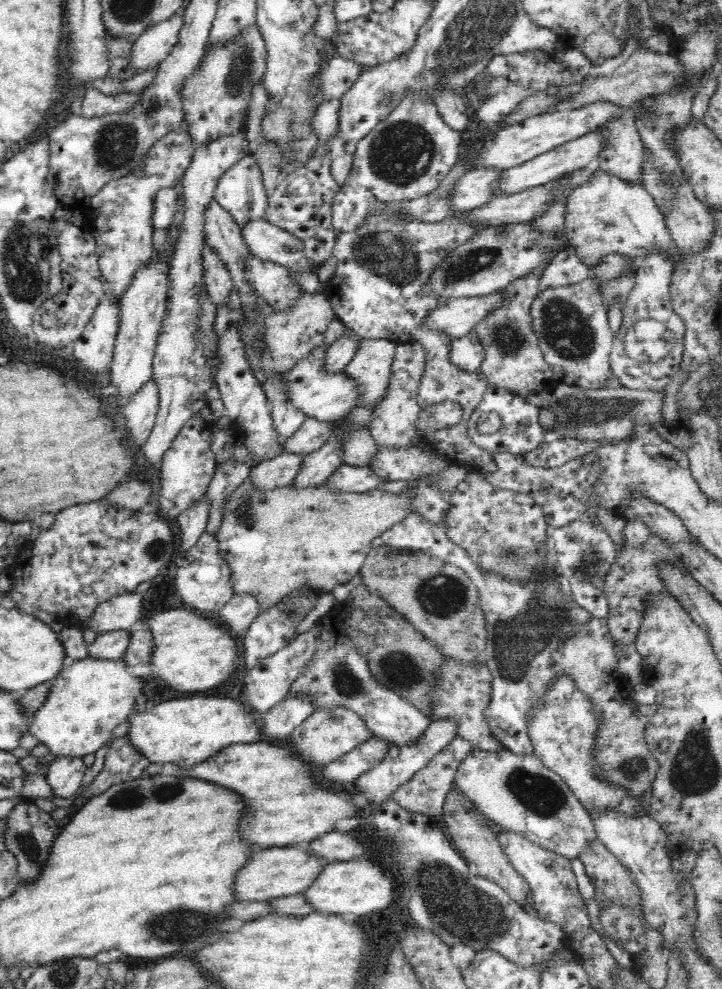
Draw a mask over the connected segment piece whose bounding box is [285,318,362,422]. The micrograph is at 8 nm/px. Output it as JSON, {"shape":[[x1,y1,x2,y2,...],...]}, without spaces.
{"shape":[[335,318,326,330,324,346,316,348,312,354,308,354,308,358,300,360,294,368,285,373,285,380,287,380,287,386,289,386,287,388,289,401,309,418,328,422,338,421,350,414,362,398,362,386,349,378,345,371,332,374,323,369,327,346,332,341,338,340,338,337,348,334,349,331,340,319]]}

